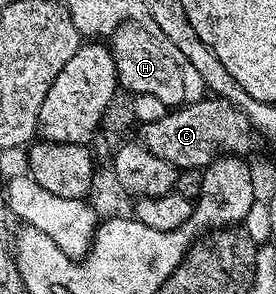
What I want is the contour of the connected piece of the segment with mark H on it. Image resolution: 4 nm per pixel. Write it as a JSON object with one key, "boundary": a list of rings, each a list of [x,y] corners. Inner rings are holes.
{"boundary":[[[135,23],[120,25],[112,32],[110,48],[116,64],[116,79],[121,90],[129,89],[129,94],[132,95],[137,93],[155,95],[169,107],[185,104],[182,75],[178,71],[178,63],[170,59],[167,48],[157,40],[152,29],[143,29],[141,25]]]}

